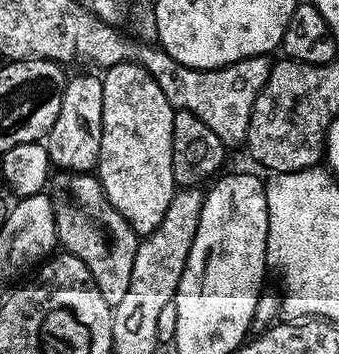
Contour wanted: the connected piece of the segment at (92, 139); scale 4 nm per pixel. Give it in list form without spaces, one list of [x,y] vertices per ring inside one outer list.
[[[84,72],[77,78],[69,77],[64,87],[62,108],[58,120],[50,128],[46,139],[49,163],[57,171],[83,174],[97,169],[102,144],[102,88],[103,77]]]

